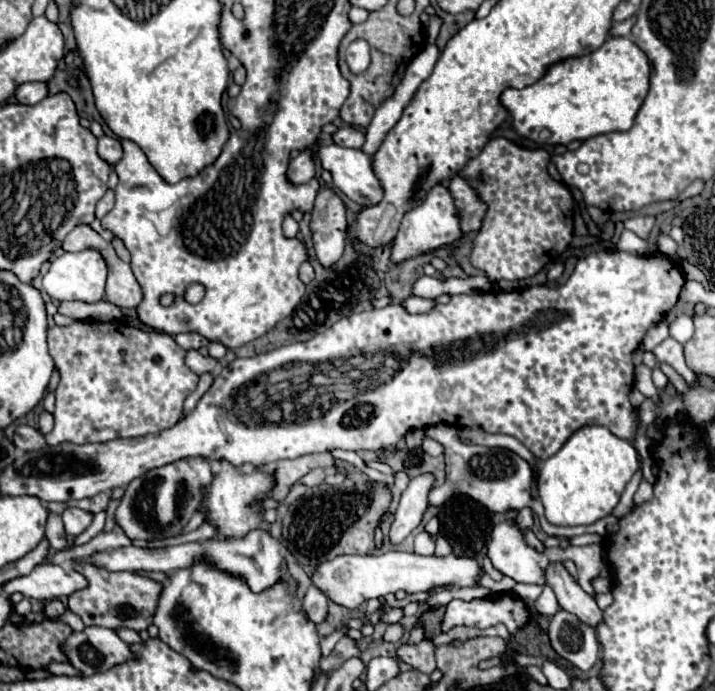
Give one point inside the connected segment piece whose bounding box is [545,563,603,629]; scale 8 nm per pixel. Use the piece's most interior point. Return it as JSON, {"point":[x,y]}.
{"point":[571,597]}

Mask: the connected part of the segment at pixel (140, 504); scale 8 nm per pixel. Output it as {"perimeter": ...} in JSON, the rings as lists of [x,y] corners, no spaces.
{"perimeter":[[[181,459],[167,467],[151,469],[143,477],[133,479],[115,511],[115,525],[129,539],[161,541],[179,537],[183,527],[191,521],[193,513],[205,499],[205,487],[213,481],[213,471],[207,459]]]}

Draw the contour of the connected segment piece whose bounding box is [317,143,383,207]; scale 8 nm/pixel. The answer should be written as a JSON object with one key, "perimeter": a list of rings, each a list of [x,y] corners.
{"perimeter":[[[333,143],[319,147],[317,155],[321,167],[331,173],[333,185],[357,205],[365,207],[383,197],[379,181],[371,169],[371,157],[361,149],[349,149]]]}

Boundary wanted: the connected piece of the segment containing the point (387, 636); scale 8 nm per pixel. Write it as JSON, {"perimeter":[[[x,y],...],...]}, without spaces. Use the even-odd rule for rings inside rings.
{"perimeter":[[[395,623],[395,625],[387,625],[385,633],[383,633],[383,639],[387,643],[397,643],[403,635],[405,635],[405,627],[401,623]]]}

